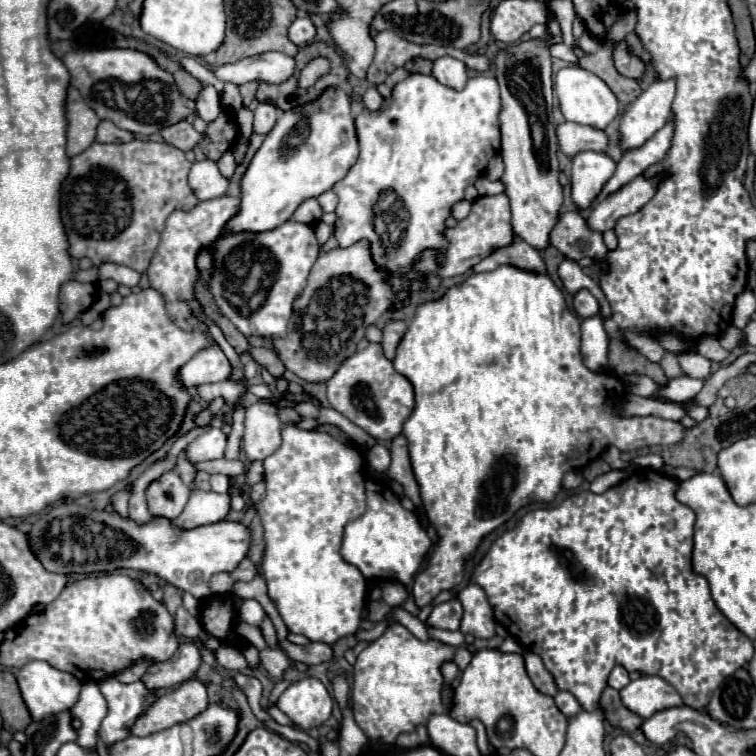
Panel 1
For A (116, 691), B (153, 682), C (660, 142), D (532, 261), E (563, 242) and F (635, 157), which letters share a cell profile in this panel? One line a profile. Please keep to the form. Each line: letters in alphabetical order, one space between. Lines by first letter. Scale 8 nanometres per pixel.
A
B
C F
D
E

